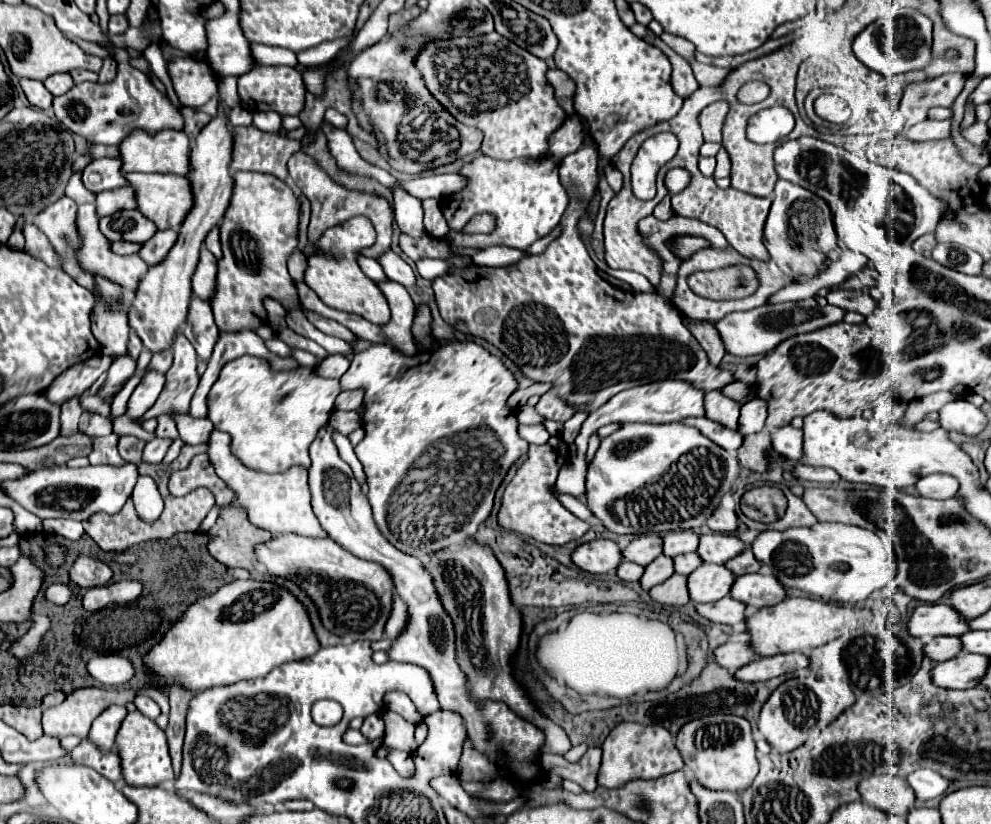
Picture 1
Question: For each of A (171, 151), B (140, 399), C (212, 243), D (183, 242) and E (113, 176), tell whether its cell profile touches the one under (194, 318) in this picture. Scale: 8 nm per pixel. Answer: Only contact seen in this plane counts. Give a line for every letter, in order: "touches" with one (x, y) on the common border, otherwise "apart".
A: apart
B: apart
C: apart
D: touches (187, 312)
E: apart

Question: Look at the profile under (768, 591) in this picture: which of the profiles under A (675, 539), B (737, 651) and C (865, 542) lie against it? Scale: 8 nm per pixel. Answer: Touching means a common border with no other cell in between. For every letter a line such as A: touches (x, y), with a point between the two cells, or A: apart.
A: apart
B: apart
C: touches (774, 577)

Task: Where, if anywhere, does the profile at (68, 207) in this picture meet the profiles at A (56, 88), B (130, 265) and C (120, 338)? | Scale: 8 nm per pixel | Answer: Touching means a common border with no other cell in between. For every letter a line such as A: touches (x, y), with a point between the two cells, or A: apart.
A: apart
B: touches (79, 246)
C: touches (96, 284)

